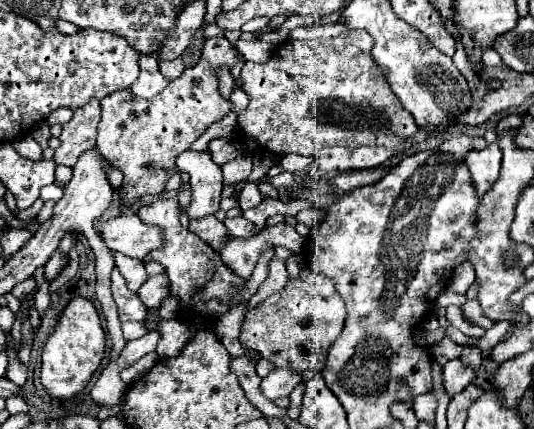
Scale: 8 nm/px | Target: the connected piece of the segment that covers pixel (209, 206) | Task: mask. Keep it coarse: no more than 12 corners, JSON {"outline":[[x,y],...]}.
{"outline":[[184,151],[176,165],[190,175],[188,219],[220,209],[222,169],[210,151]]}

